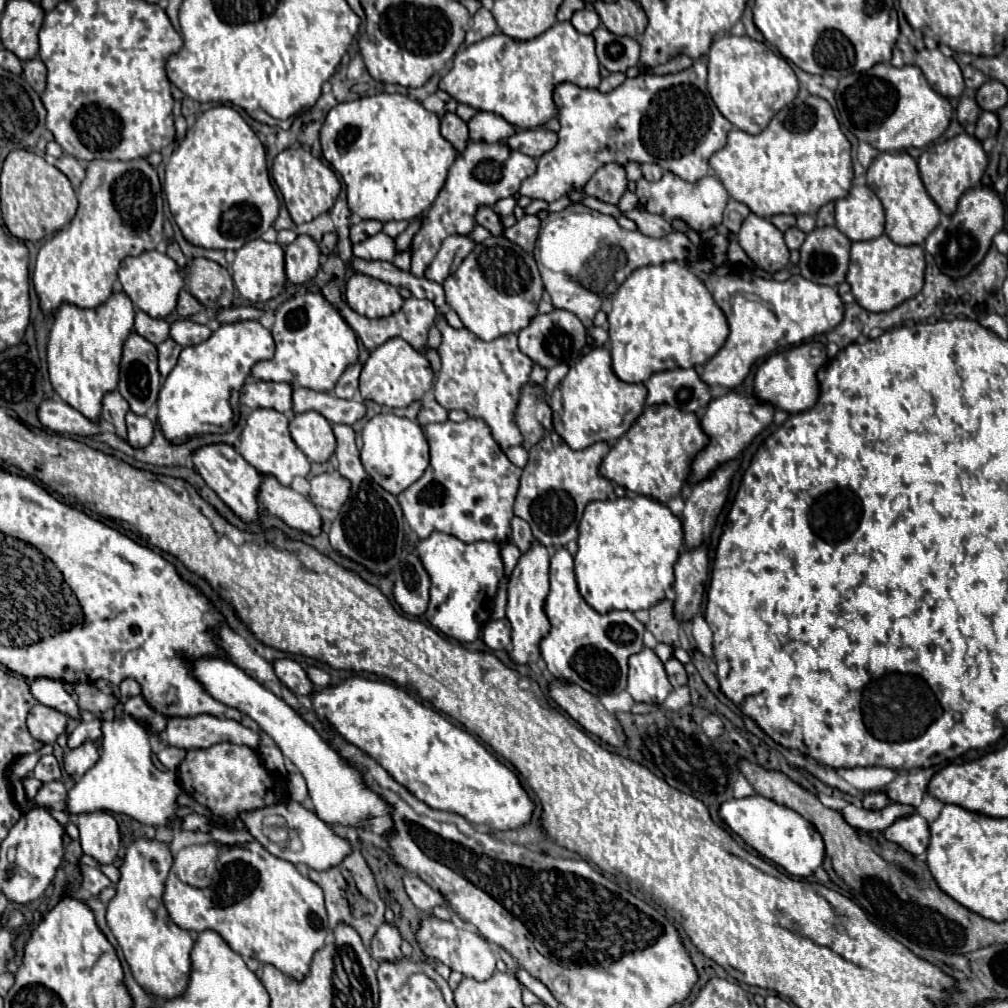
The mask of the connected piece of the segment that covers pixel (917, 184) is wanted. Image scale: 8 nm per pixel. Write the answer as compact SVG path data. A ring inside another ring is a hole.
M879 153L867 169L867 187L871 187L871 191L875 191L875 195L881 199L885 207L885 235L891 237L897 245L921 245L937 227L939 209L935 207L935 203L931 203L931 197L927 195L923 181L919 179L917 163L909 153Z

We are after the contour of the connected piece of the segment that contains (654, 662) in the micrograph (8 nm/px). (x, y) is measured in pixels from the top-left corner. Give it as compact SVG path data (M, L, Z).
M643 647L631 655L627 691L635 701L643 703L663 703L673 691L665 667L653 649Z

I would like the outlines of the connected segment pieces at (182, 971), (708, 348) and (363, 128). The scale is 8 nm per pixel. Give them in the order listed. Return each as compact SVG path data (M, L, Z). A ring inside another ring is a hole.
M145 835L133 837L129 847L125 849L123 863L119 867L121 877L117 883L117 893L107 903L107 925L115 935L131 967L133 977L145 991L151 991L161 999L173 999L185 993L189 971L191 971L189 953L193 949L191 933L177 927L171 921L161 901L171 863L173 863L173 857L167 843L147 839ZM151 897L159 901L157 911L151 911L147 905Z
M675 261L635 269L617 289L611 303L609 337L613 371L625 383L645 383L653 373L665 369L701 367L723 347L727 335L729 335L727 319L713 301L703 281L687 265L679 265Z
M399 93L359 97L333 107L321 129L321 147L345 181L351 213L381 223L423 215L457 157L455 147L439 133L439 117Z

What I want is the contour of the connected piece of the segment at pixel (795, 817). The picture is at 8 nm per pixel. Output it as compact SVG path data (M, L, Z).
M763 795L729 799L719 807L719 817L761 857L773 861L795 877L809 877L823 863L825 847L819 831L797 811L775 803Z

